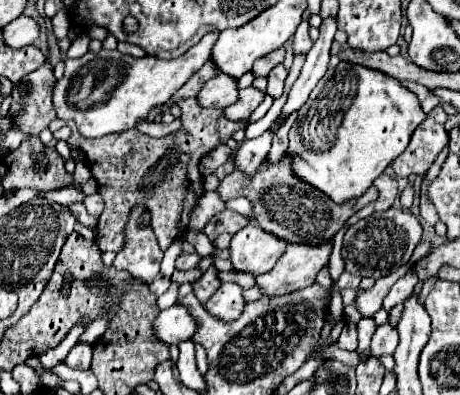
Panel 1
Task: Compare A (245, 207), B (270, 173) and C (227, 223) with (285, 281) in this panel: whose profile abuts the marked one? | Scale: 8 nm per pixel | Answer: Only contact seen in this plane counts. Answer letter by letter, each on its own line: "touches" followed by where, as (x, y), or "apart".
A: apart
B: touches (309, 244)
C: apart

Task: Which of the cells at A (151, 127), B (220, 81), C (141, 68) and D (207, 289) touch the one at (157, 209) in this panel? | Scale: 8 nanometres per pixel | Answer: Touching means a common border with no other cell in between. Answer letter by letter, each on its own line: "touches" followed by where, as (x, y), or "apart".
A: touches (163, 136)
B: touches (208, 107)
C: touches (96, 137)
D: apart

